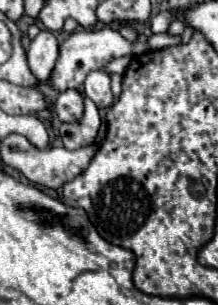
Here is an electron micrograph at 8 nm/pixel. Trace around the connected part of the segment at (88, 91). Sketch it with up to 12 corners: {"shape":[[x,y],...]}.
{"shape":[[90,71],[84,81],[84,95],[98,109],[114,101],[110,75]]}

